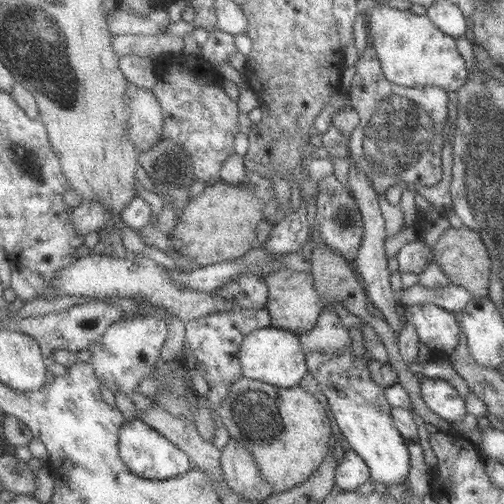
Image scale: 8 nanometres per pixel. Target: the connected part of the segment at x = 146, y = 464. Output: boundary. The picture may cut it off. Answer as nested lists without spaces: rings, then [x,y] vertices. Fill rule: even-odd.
[[[139,418],[126,422],[120,430],[120,458],[134,474],[152,480],[171,479],[194,468],[184,449]]]

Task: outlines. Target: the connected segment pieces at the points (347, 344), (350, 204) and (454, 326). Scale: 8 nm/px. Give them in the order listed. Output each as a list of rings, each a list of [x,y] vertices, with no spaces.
[[[324,308],[317,326],[312,331],[307,331],[300,336],[303,350],[313,352],[333,352],[333,350],[345,350],[353,348],[353,338],[350,329],[342,322],[342,318],[335,312]]]
[[[333,173],[321,179],[319,184],[319,200],[317,200],[315,222],[319,222],[321,238],[333,250],[340,252],[347,262],[352,263],[358,258],[358,252],[364,239],[364,216],[362,215],[360,204],[351,195],[351,191],[347,189],[347,185],[341,184]]]
[[[417,304],[401,310],[405,323],[413,324],[420,342],[429,348],[442,350],[450,358],[461,343],[463,328],[457,313],[438,304]]]

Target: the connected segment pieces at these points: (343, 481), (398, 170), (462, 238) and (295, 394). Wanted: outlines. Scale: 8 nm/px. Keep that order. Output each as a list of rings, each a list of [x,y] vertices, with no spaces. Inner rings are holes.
[[[352,448],[343,455],[336,475],[337,488],[341,491],[357,490],[365,482],[371,481],[372,472],[363,457]]]
[[[367,43],[367,48],[360,55],[357,62],[357,75],[351,83],[349,90],[352,106],[361,116],[359,127],[353,132],[349,141],[350,160],[357,163],[373,181],[377,193],[385,195],[385,192],[398,184],[403,188],[419,188],[422,191],[432,190],[433,186],[443,180],[443,130],[447,124],[447,117],[454,112],[449,101],[449,92],[444,88],[432,87],[404,87],[390,81],[380,62],[376,49],[372,43]]]
[[[467,226],[449,228],[434,246],[434,254],[436,262],[444,268],[453,283],[467,288],[474,297],[489,296],[493,263],[487,245],[477,231]]]
[[[245,376],[230,387],[223,406],[219,408],[221,422],[227,426],[232,438],[241,440],[245,448],[256,458],[266,480],[273,486],[276,493],[286,492],[304,484],[327,460],[331,447],[331,420],[325,406],[304,390],[301,386],[279,388],[260,380]]]

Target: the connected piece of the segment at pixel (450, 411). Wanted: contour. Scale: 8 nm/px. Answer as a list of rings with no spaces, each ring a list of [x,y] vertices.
[[[423,378],[420,382],[422,399],[438,416],[450,424],[467,416],[465,398],[456,385],[443,379]]]

